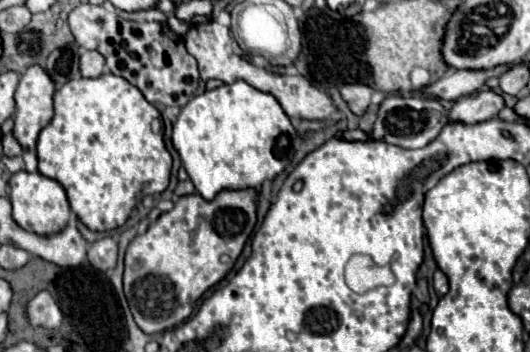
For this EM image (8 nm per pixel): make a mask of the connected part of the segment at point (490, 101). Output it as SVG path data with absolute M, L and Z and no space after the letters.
M492 90L474 92L470 96L462 96L460 100L456 100L452 110L448 110L448 118L452 122L478 124L478 122L496 118L502 108L504 108L504 98L500 94Z

